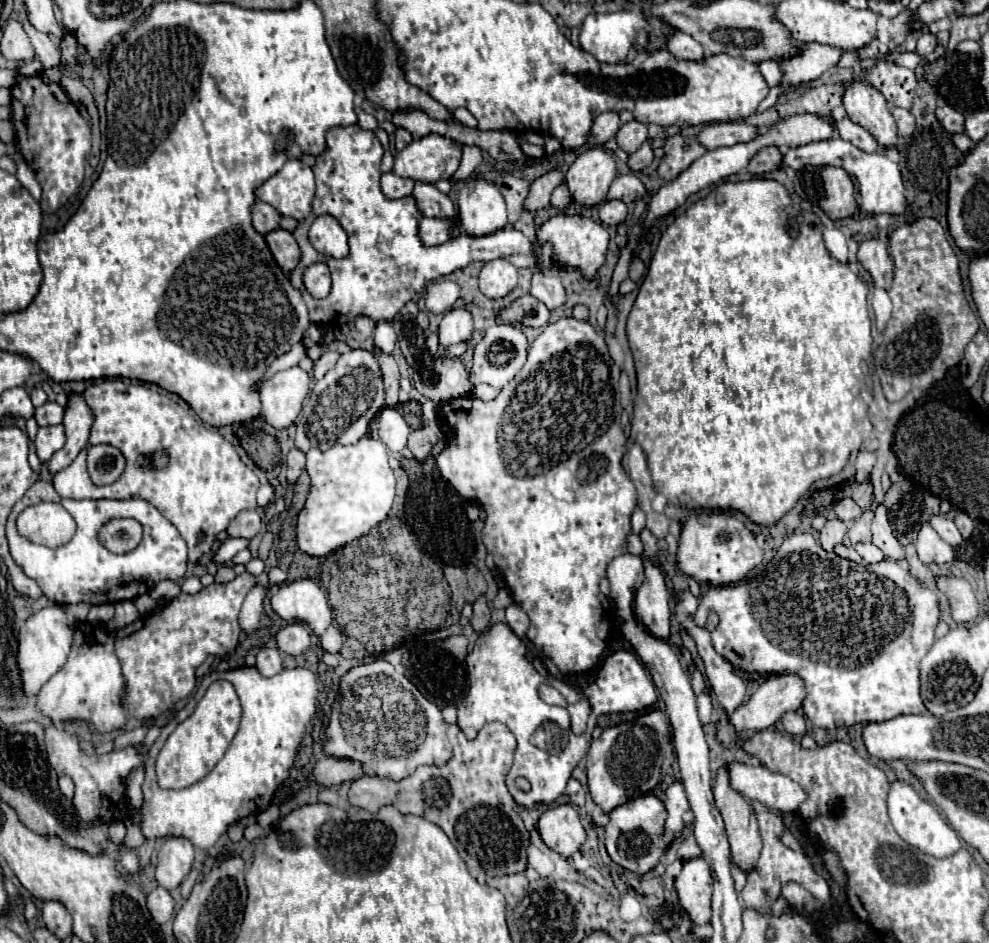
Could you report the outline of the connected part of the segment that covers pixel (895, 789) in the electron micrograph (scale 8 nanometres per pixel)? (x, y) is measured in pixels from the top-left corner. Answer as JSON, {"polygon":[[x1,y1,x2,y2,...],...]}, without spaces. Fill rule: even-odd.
{"polygon":[[896,778,890,784,888,814,890,814,890,820,892,820,898,836,928,856,948,858,948,856,956,854,956,850,960,850,960,846,962,846,954,828,950,824,946,824,946,820,942,818,942,812,928,798,922,798,922,794,904,780]]}

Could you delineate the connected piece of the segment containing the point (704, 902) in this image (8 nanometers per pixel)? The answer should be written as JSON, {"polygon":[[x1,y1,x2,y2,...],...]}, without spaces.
{"polygon":[[704,858,684,862,674,884,678,902,688,912,692,924,708,924,712,918,712,874]]}

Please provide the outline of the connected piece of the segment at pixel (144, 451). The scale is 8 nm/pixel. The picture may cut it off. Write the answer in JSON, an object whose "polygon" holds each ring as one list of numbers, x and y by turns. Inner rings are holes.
{"polygon":[[125,378,105,379,84,390,84,400,88,402,94,422,90,428,88,446,92,444,110,444,122,450,128,466,118,482,112,486,96,488,92,486,92,480,86,472,86,450,82,450,76,460,58,472,54,476,54,488,62,498,142,498,152,502,180,532,184,542,188,544,188,560,192,564,198,564,200,558,212,550,212,544,216,542,216,536,228,528,228,524,238,516,242,510,254,510,256,508,256,492,260,488,258,476,242,464,240,456,236,454,234,446,226,442,218,430,208,426,200,420,199,416,177,394,172,393,172,398,158,392,156,384,130,380],[164,452,170,456,170,464,164,470,154,468,152,454],[206,532,206,540,198,542,196,534]]}

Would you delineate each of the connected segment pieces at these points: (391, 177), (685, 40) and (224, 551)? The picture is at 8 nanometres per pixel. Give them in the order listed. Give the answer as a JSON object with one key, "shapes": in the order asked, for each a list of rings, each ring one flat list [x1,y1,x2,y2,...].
{"shapes":[[[388,172,388,174,382,174,380,188,382,188,382,194,384,194,388,200,398,200,398,198,404,198,404,196,410,196,410,194,412,194,414,180,410,180,410,178,400,178,400,176]],[[676,32,670,40,668,40,668,50,672,56,680,58,680,60,690,60,690,62,700,62,706,58,704,48,688,34,684,32]],[[226,538,224,544,220,546,220,550,216,552,214,562,224,564,224,562,232,560,234,554,240,552,240,550,244,550,244,548,248,548,248,544,250,544,250,540,246,540,246,538]]]}

